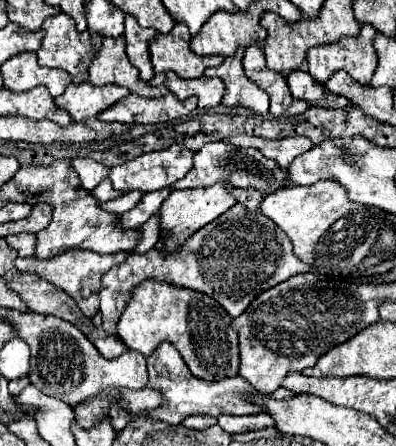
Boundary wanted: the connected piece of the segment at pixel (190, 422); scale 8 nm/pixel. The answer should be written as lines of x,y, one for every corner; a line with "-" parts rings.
194,415
187,417
182,424
188,429
203,430
217,424
217,418

